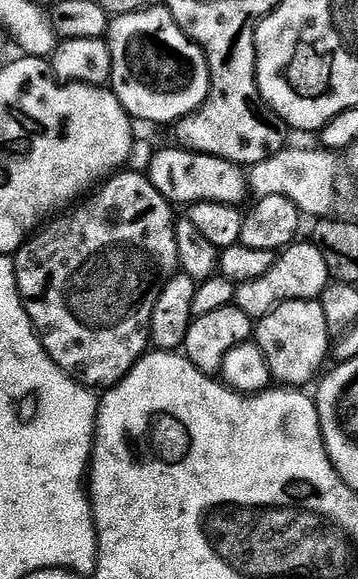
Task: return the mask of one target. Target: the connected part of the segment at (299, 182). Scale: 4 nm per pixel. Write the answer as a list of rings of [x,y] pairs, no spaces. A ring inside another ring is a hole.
[[[286,147],[271,159],[252,166],[247,173],[248,188],[254,198],[285,196],[294,202],[302,214],[321,219],[330,212],[333,205],[333,161],[324,152],[304,153],[301,149]]]

